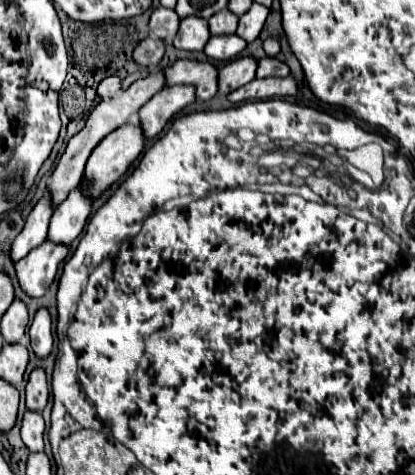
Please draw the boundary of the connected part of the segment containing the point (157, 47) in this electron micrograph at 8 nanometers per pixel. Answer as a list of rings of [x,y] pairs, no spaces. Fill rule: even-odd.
[[[145,38],[141,40],[135,50],[133,50],[133,60],[139,64],[139,66],[157,66],[161,62],[165,54],[165,46],[163,46],[163,40],[155,40],[155,38]]]

